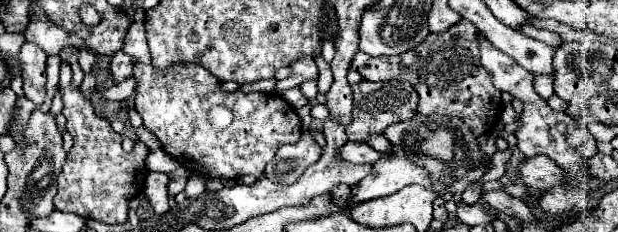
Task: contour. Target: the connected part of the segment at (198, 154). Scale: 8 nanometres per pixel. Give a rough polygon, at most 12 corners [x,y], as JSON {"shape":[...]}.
{"shape":[[144,22],[134,106],[204,178],[262,178],[300,118],[278,94],[226,92],[198,64],[154,68]]}

